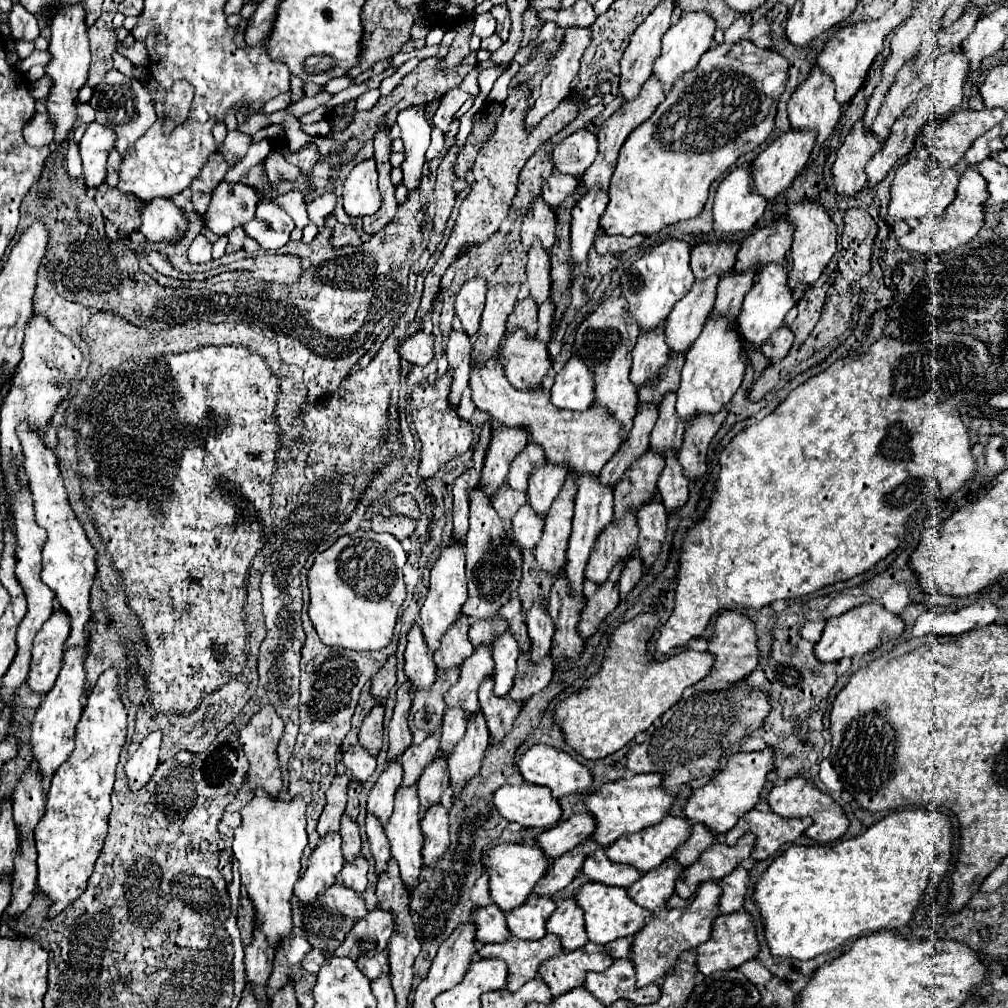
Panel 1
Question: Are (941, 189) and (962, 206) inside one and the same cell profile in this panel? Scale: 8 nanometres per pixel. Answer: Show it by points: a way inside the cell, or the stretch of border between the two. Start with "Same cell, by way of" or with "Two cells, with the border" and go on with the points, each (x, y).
Two cells, with the border (919, 219), (926, 216), (941, 218), (945, 214), (947, 207), (956, 199), (960, 175)

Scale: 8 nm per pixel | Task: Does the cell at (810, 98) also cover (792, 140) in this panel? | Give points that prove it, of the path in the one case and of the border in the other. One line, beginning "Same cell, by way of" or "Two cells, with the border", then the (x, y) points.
Two cells, with the border (790, 128), (793, 128), (794, 130), (814, 130), (814, 132), (817, 134), (816, 145), (813, 149), (810, 158), (811, 161)

